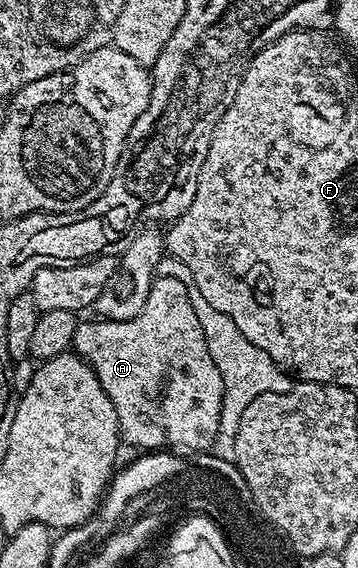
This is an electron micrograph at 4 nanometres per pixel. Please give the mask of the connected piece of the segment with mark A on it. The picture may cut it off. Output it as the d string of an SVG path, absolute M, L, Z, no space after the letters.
M157 276L152 282L150 298L146 298L146 306L142 306L142 314L138 318L129 320L105 320L103 318L81 319L74 330L74 342L72 348L76 355L81 356L94 370L98 382L102 382L102 390L114 402L114 410L118 414L118 426L120 438L125 445L133 444L136 450L175 450L180 454L188 452L200 452L204 454L208 448L220 436L220 419L222 418L222 398L224 387L222 386L222 374L218 374L218 366L214 366L214 358L210 358L210 350L206 346L206 334L202 334L202 322L198 322L198 314L192 305L192 292L189 285L178 282L178 278L169 276Z

